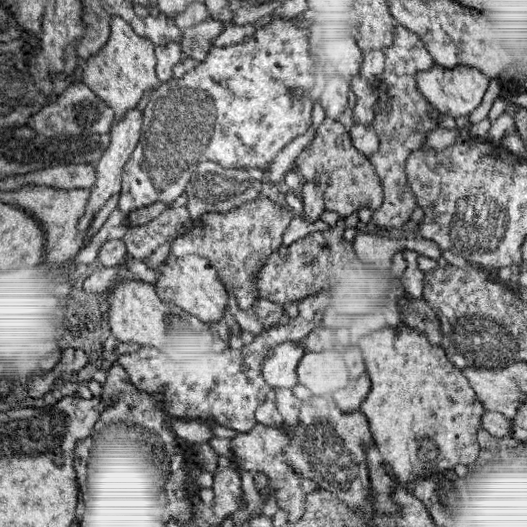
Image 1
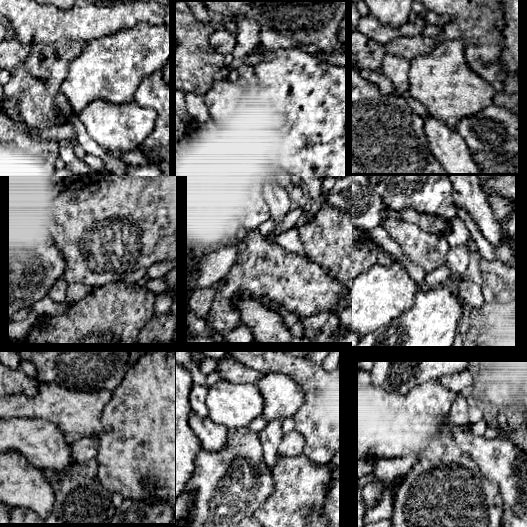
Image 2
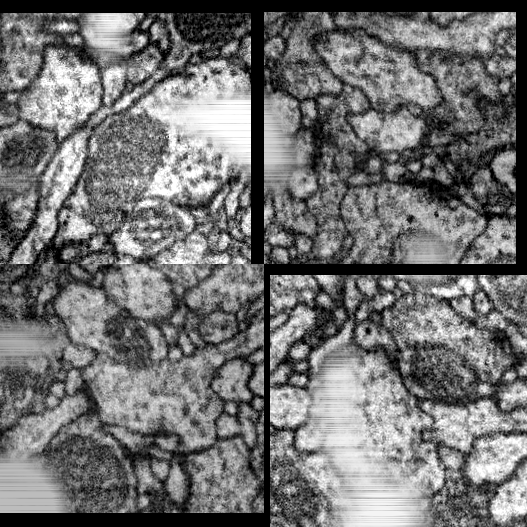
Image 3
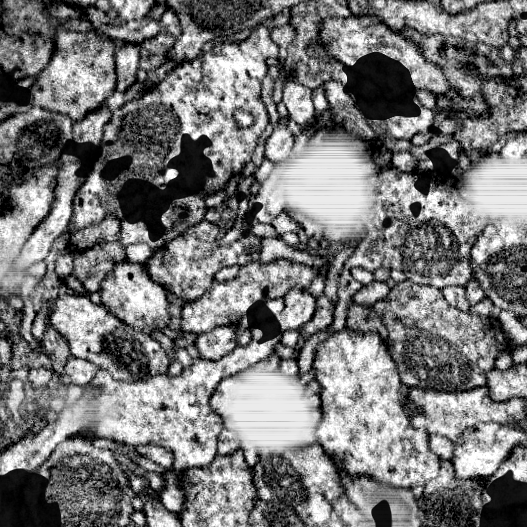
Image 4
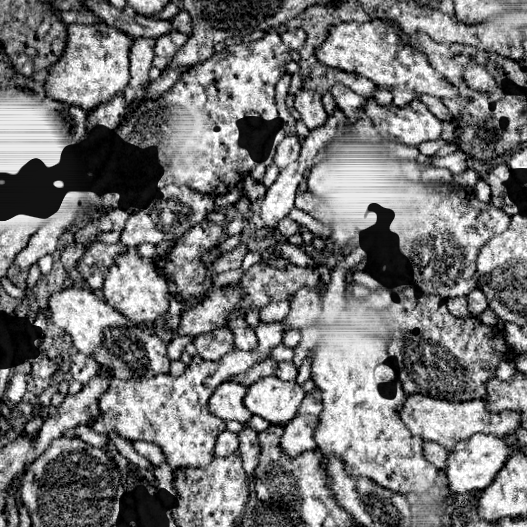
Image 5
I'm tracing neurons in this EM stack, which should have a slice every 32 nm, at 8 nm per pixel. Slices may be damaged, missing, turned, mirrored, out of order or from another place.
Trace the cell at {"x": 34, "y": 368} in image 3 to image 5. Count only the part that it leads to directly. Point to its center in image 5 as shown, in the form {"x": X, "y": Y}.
{"x": 45, "y": 368}

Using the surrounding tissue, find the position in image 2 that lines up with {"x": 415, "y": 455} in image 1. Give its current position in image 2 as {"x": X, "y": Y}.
{"x": 161, "y": 488}

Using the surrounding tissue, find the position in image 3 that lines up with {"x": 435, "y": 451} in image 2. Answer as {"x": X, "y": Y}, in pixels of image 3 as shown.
{"x": 96, "y": 424}

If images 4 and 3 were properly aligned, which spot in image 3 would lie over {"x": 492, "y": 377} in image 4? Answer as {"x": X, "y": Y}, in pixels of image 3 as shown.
{"x": 498, "y": 388}

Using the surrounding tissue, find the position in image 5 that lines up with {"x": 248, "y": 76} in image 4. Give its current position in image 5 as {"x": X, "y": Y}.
{"x": 261, "y": 78}

